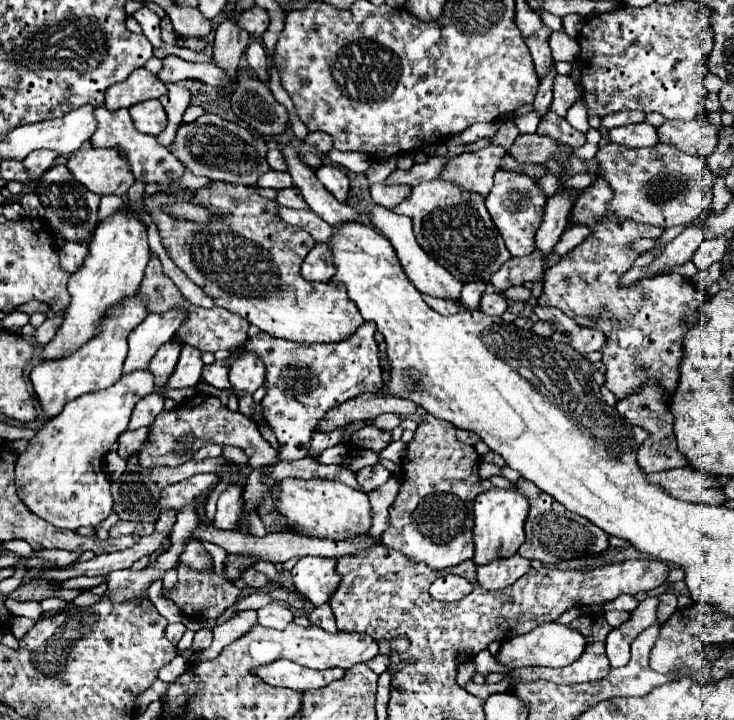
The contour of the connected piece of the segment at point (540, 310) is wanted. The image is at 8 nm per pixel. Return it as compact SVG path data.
M534 306L532 312L540 318L540 320L552 320L556 322L556 330L564 332L570 336L570 344L574 350L578 350L580 354L590 354L594 350L600 350L606 342L606 336L600 330L594 328L582 328L578 326L572 318L564 316L558 308L544 308L544 306Z

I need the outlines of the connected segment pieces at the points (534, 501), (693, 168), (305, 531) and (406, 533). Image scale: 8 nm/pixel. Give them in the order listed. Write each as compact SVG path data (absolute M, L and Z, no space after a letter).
M520 478L516 482L516 488L530 500L530 512L528 512L526 526L524 526L526 542L518 550L520 556L528 560L540 560L546 566L552 566L560 560L600 554L610 546L606 532L598 530L594 524L590 524L590 520L562 508L562 504L558 504L552 496L546 496L546 492L538 490L536 484L530 484L528 480Z
M606 144L596 154L602 178L614 188L608 216L630 218L652 226L680 226L692 222L700 212L712 208L714 174L706 168L706 158L680 152L672 144L656 144L652 148L622 148Z
M322 478L282 480L276 498L276 510L286 518L288 528L294 528L296 534L308 538L316 536L316 538L330 538L330 540L346 540L358 534L366 534L372 524L370 502L364 492L354 490L342 482L332 482Z
M424 414L402 460L400 492L388 508L390 526L382 532L382 544L402 552L414 562L426 562L434 570L472 560L472 508L474 498L484 492L478 464L480 456L472 446L456 438L454 424Z

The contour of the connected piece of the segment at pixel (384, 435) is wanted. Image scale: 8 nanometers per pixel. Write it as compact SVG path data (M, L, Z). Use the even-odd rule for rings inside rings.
M364 426L354 434L354 440L350 440L354 448L362 450L372 450L372 452L382 452L386 446L392 444L392 432L380 430L376 426Z

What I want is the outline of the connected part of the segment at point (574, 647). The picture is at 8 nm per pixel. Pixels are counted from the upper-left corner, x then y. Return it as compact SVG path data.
M546 622L546 624L540 624L538 628L534 628L532 632L528 634L522 634L522 636L514 636L506 642L502 642L498 654L496 654L496 660L500 664L504 664L510 672L518 670L518 668L524 668L524 666L546 666L546 668L562 668L562 666L568 666L572 664L574 660L580 658L582 650L584 650L584 636L576 630L570 630L562 624L556 624L556 622Z

